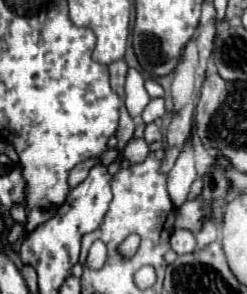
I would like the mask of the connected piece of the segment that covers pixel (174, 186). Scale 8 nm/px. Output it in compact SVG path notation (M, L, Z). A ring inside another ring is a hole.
M185 142L181 148L181 154L173 166L173 170L167 174L167 192L171 202L179 208L187 200L187 192L191 182L197 178L195 172L195 154L193 154L193 142Z

